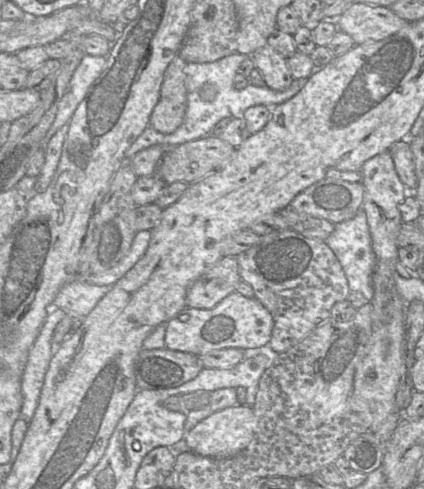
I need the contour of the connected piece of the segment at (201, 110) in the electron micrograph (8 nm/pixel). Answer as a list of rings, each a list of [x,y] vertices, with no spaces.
[[[233,53],[214,62],[187,63],[184,68],[187,108],[183,123],[170,134],[160,133],[148,125],[127,149],[125,159],[130,160],[137,152],[153,145],[175,147],[184,142],[208,136],[221,119],[242,117],[245,110],[251,106],[261,104],[272,108],[286,102],[295,96],[308,81],[308,78],[293,79],[289,88],[284,91],[275,91],[267,86],[257,87],[250,83],[244,89],[238,90],[233,85],[234,77],[242,62],[248,57],[252,58],[252,55]]]

